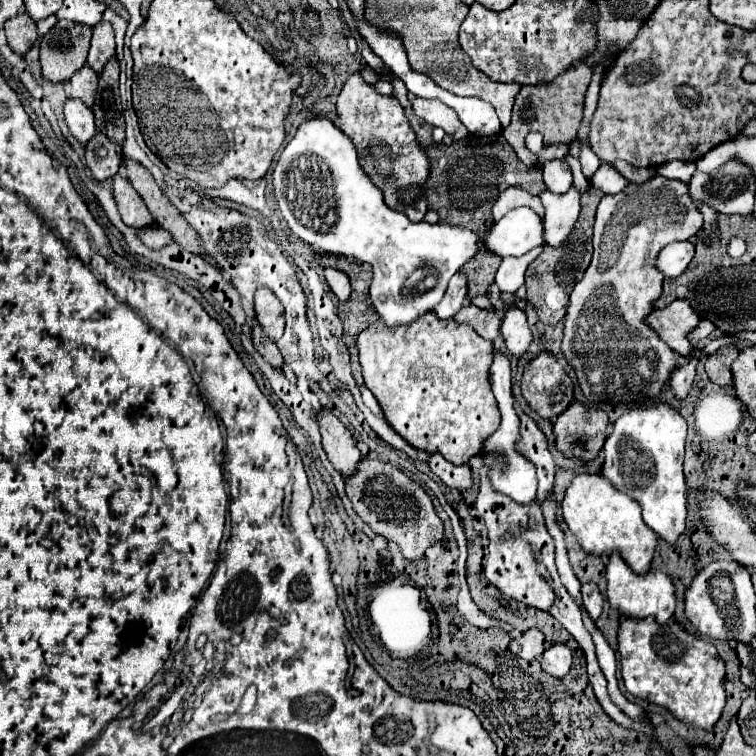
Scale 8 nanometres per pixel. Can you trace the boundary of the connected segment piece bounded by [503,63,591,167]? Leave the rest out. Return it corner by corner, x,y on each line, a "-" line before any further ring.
579,63
559,77
555,77
551,83
539,83
539,85
523,85
515,97
515,107
513,107
513,117
511,123
503,129
503,137
507,143
515,149
517,157
533,167
537,163
535,153
531,153
525,147
525,137
529,131
539,131
543,133
545,145
553,143
571,143
575,139
579,121
581,121
581,111
583,111
583,99
587,85
591,81
591,69
585,63

